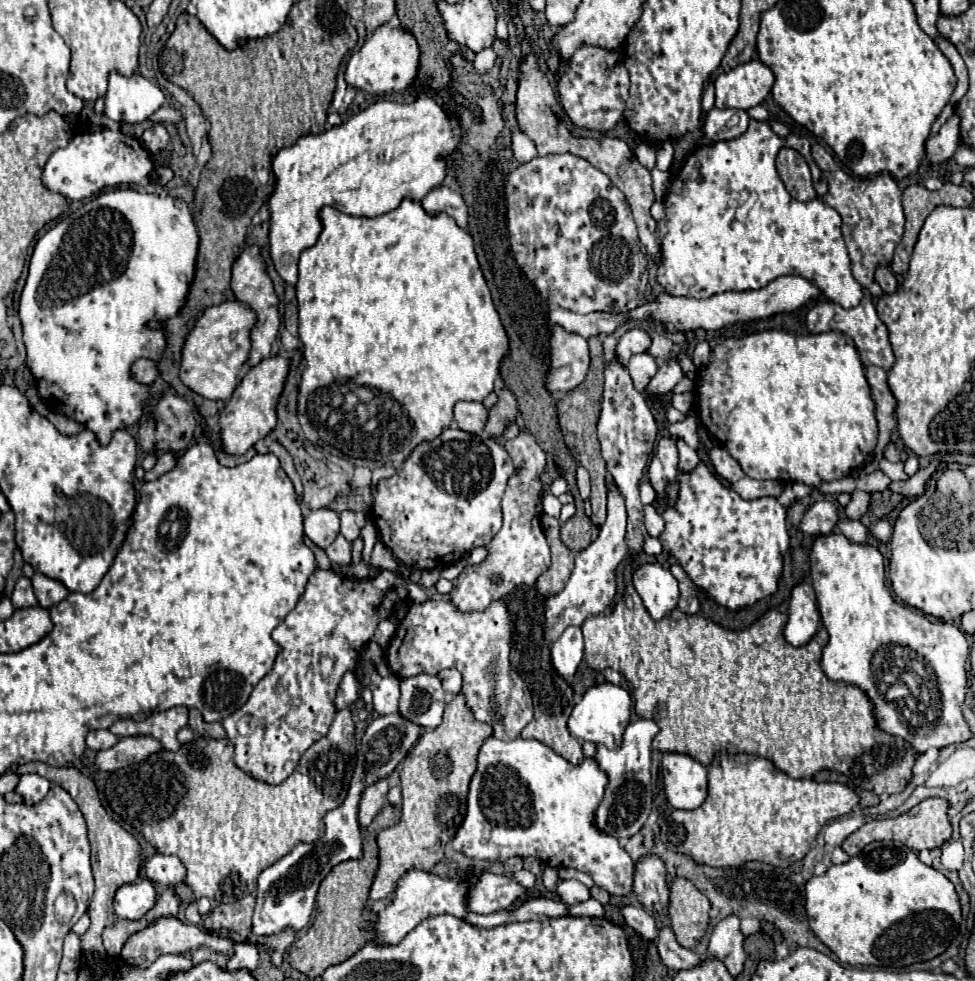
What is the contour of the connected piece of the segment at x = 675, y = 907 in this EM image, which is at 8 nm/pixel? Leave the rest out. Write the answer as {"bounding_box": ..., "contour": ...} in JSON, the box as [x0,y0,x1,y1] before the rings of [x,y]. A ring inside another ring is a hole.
{"bounding_box":[670,878,710,948],"contour":[[[676,878],[670,886],[670,924],[684,948],[694,948],[706,934],[710,922],[708,898],[686,878]]]}

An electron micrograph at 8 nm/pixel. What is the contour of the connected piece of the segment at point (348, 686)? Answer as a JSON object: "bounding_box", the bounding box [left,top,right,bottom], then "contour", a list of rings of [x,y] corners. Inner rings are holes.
{"bounding_box":[336,672,360,710],"contour":[[[346,672],[344,680],[340,682],[338,692],[336,692],[336,708],[338,710],[350,708],[358,698],[360,698],[360,686],[358,686],[356,674],[354,672]]]}

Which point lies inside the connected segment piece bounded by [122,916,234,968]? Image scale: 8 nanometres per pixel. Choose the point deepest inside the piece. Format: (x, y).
(167, 935)

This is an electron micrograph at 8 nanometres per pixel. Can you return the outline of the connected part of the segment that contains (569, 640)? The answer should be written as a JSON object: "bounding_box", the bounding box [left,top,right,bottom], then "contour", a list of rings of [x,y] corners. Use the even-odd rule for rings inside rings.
{"bounding_box":[552,626,584,682],"contour":[[[568,626],[564,634],[552,644],[552,666],[566,680],[572,682],[584,654],[584,638],[578,626]]]}

